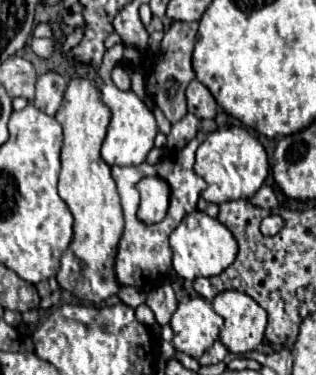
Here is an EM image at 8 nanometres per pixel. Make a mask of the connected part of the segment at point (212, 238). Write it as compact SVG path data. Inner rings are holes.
M194 210L192 214L188 214L182 224L170 234L170 246L172 246L172 262L174 262L174 270L180 278L186 280L194 280L198 276L218 276L220 272L224 272L236 258L238 252L238 244L234 242L234 236L230 234L230 230L226 230L226 226L222 226L216 218L210 218L206 212L198 212ZM188 220L194 220L196 224L188 224Z

